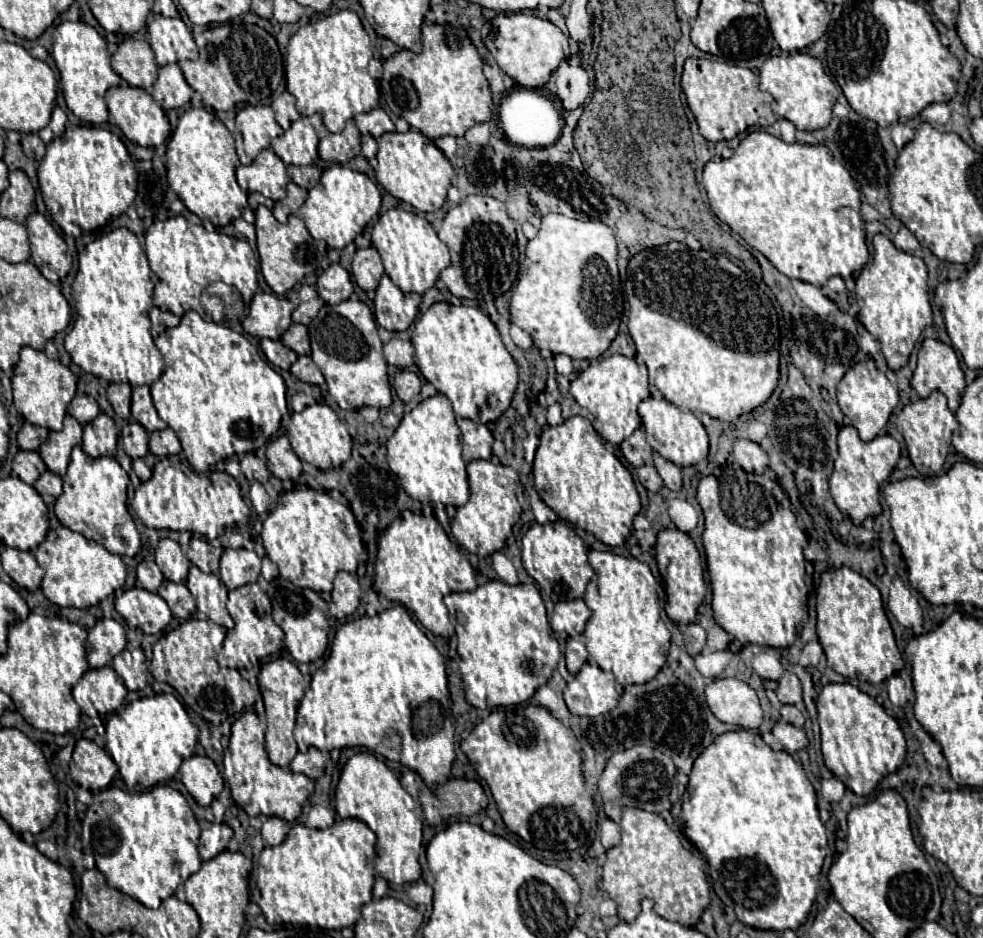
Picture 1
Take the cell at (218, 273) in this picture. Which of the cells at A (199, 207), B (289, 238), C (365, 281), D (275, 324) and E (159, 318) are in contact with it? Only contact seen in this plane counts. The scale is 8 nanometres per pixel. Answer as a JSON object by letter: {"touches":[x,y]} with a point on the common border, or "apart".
{"A":{"touches":[203,224]},"B":{"touches":[258,263]},"C":"apart","D":{"touches":[253,297]},"E":{"touches":[167,310]}}

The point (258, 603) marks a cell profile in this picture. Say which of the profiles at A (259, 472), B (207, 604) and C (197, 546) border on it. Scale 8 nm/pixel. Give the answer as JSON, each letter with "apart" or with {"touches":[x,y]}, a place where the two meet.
{"A":"apart","B":{"touches":[229,611]},"C":"apart"}

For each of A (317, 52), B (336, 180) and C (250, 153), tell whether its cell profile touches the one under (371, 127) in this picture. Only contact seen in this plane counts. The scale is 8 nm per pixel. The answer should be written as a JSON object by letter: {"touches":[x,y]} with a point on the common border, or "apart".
{"A":{"touches":[365,112]},"B":"apart","C":"apart"}

